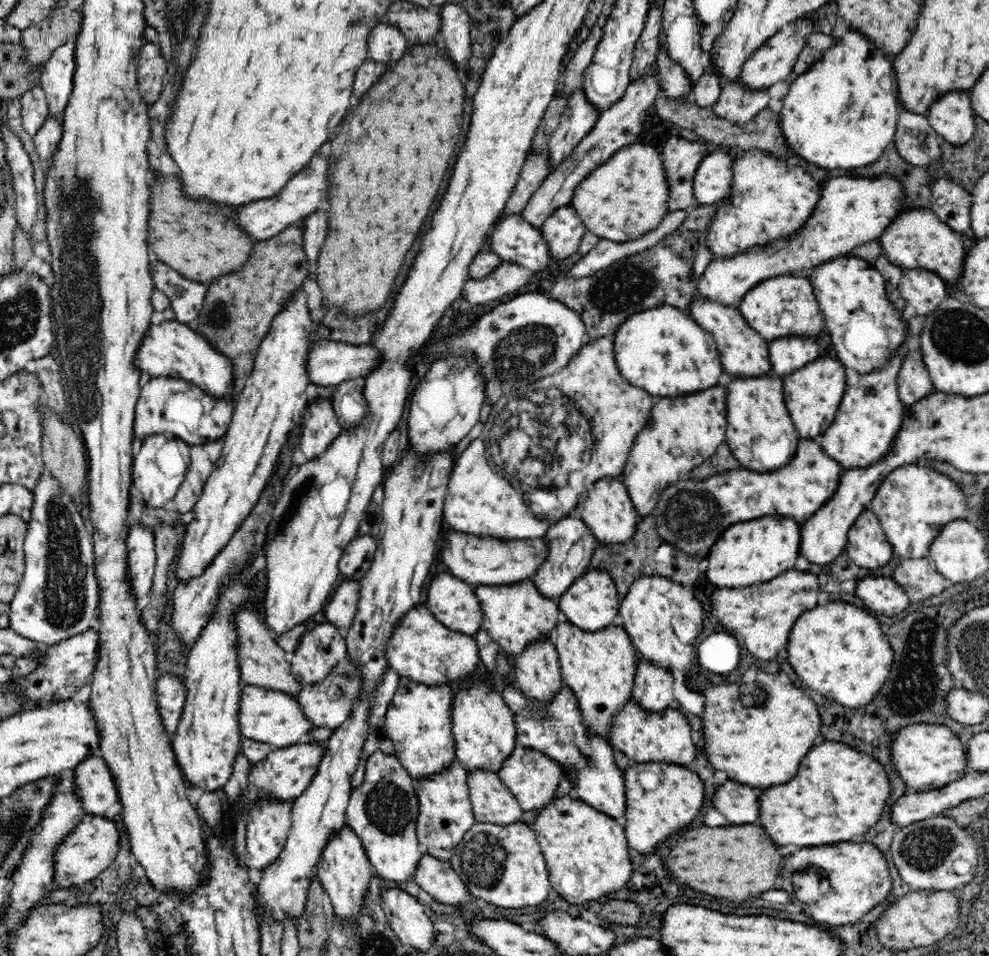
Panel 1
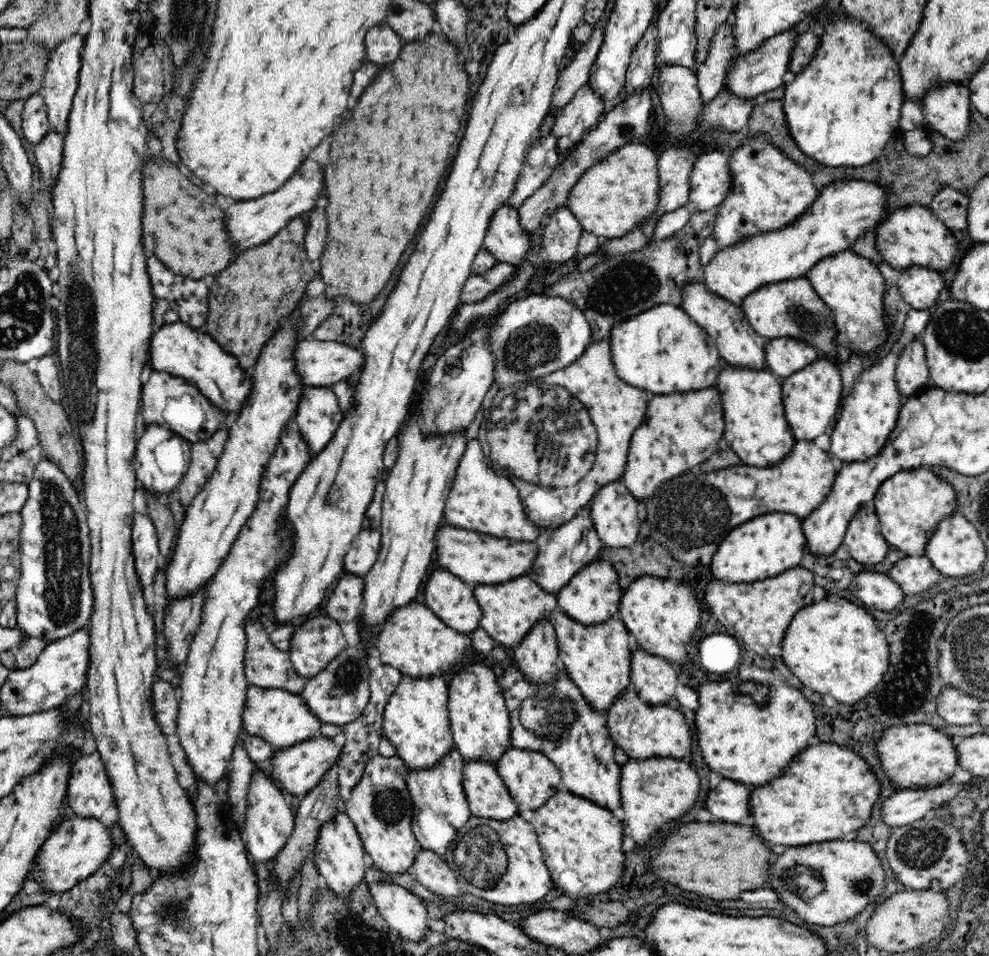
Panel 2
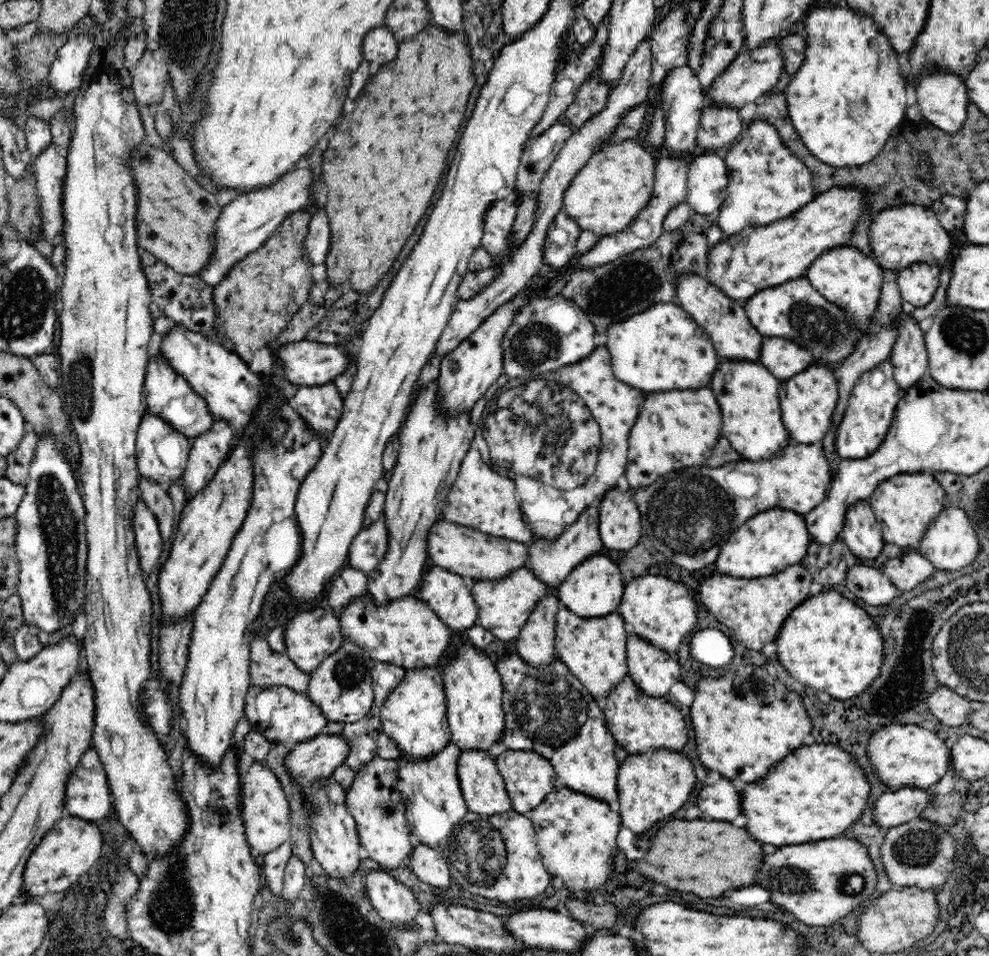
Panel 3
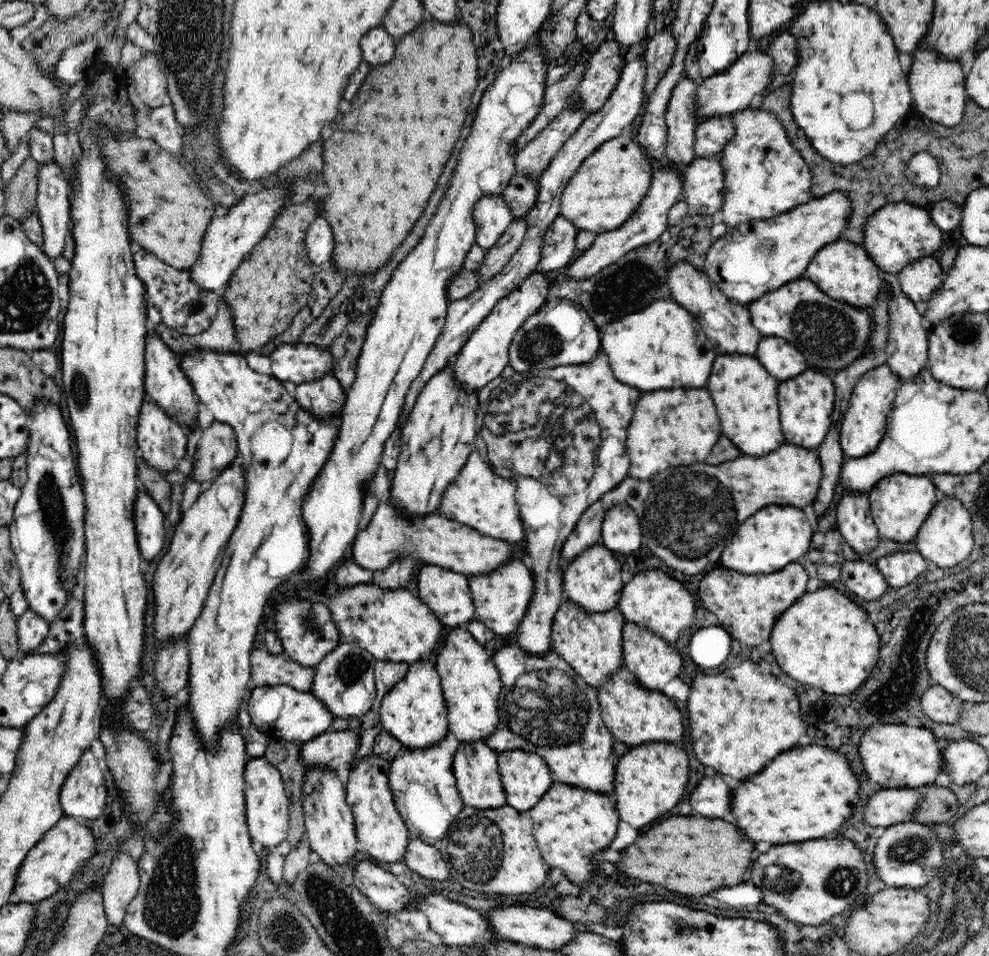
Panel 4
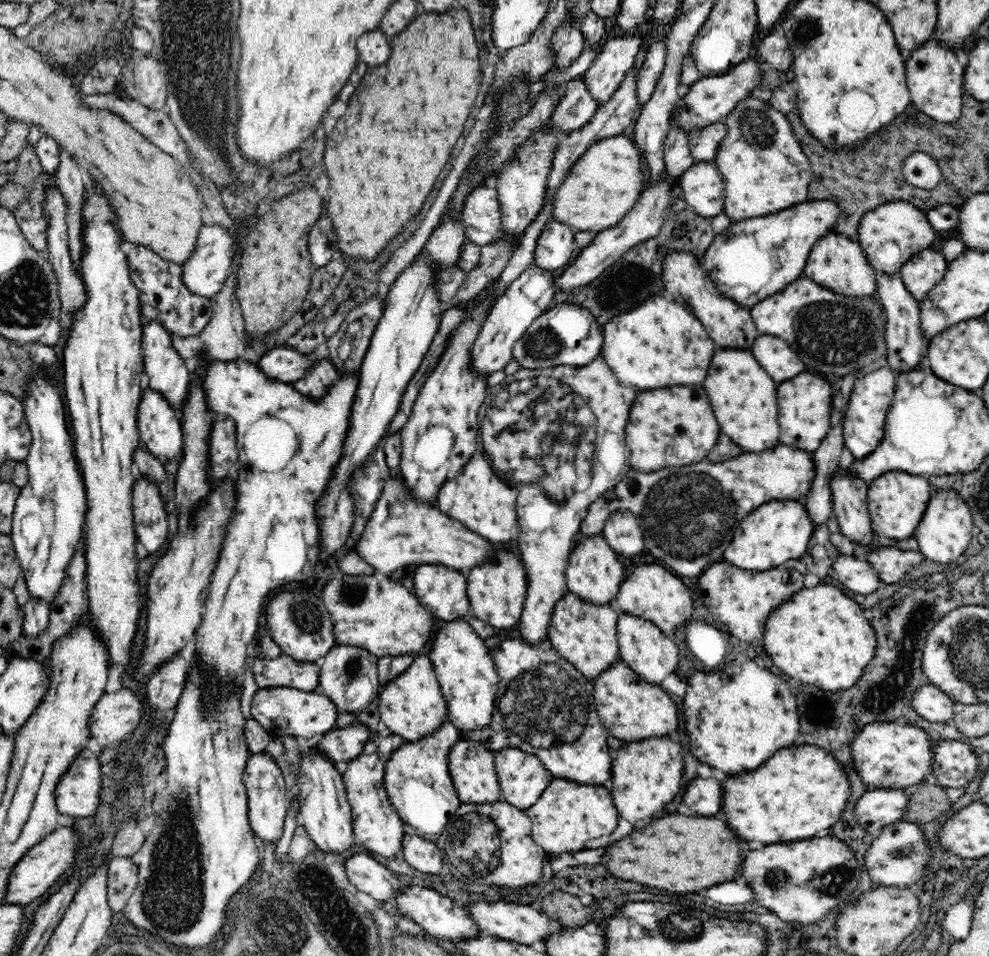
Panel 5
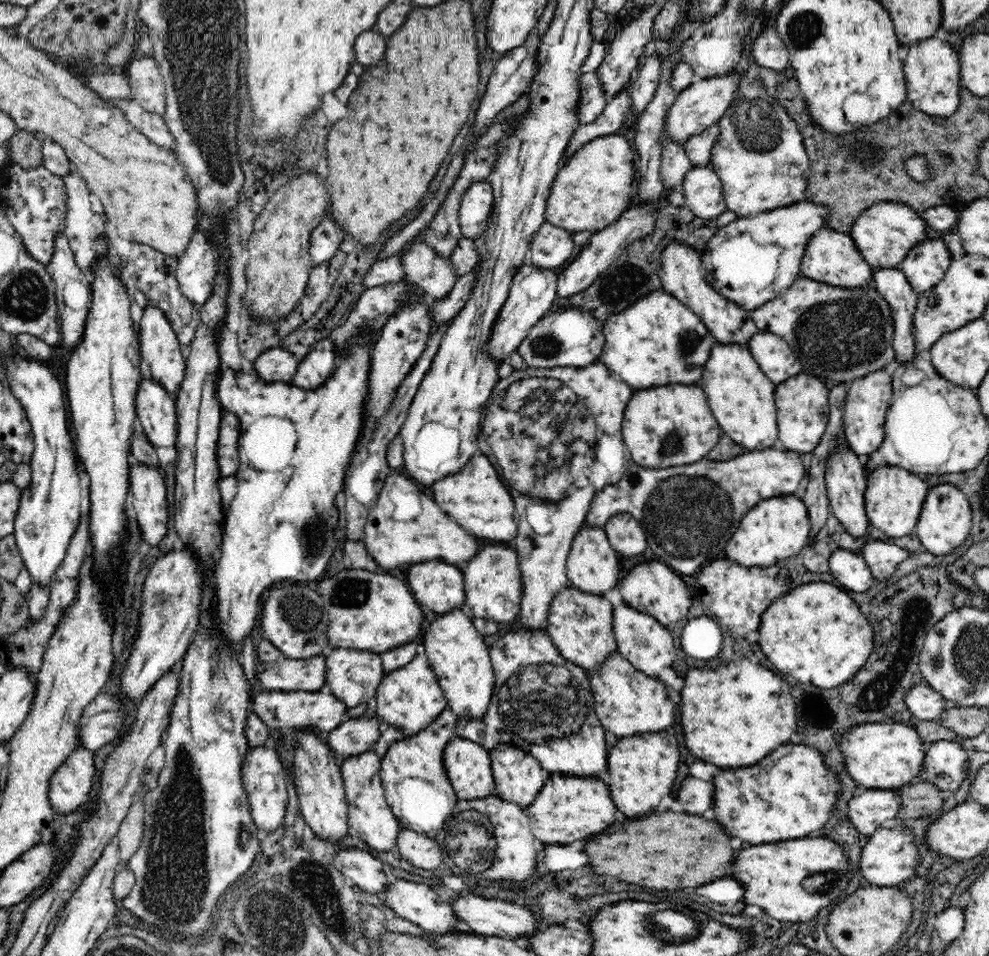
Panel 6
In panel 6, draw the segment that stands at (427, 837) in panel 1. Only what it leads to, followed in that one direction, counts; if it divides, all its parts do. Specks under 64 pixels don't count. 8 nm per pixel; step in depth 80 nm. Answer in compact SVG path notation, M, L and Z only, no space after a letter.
M446 707L422 732L390 744L384 758L381 758L380 778L385 797L403 828L434 836L454 812L458 798L447 776L442 756L455 734L456 722L457 716Z

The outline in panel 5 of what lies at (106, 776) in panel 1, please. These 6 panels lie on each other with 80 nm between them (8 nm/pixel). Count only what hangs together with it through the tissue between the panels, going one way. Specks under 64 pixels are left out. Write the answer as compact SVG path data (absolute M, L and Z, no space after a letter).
M88 749L78 752L74 763L56 785L56 808L72 817L92 816L100 804L102 772L98 758Z

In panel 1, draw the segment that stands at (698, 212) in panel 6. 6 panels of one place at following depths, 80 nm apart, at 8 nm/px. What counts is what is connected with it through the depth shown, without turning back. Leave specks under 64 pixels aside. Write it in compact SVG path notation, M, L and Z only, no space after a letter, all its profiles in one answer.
M728 151L709 153L695 171L695 204L714 205L729 196L733 184L733 162Z

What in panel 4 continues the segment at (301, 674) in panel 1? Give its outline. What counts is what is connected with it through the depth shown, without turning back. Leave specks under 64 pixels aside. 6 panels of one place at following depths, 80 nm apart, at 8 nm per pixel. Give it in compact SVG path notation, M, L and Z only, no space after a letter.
M276 600L273 606L277 636L282 642L284 653L304 667L314 667L340 644L340 633L330 610L320 602L310 600Z

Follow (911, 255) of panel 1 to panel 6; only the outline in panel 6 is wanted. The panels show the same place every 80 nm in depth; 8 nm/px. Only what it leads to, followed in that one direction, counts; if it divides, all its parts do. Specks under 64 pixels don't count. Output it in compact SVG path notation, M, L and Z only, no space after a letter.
M882 202L873 204L856 220L850 236L864 257L866 263L874 270L882 268L897 268L908 252L927 238L927 224L921 218L919 211L914 211L907 204L897 202Z

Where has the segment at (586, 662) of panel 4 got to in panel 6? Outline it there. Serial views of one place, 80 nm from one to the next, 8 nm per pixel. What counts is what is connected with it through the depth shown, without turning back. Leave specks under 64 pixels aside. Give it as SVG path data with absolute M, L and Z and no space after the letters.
M568 586L550 602L546 628L554 647L566 661L580 666L587 673L596 673L617 652L612 616L613 606L604 595L586 594Z

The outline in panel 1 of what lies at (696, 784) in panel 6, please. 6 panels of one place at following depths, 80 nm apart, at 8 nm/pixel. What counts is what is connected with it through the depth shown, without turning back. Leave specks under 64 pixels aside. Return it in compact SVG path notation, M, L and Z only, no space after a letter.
M726 782L716 790L714 806L732 824L754 824L760 820L758 794L754 788L738 782Z

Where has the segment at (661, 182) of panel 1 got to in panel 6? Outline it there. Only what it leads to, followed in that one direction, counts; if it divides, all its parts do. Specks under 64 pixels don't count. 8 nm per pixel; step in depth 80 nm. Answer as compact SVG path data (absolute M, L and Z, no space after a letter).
M600 136L582 144L582 147L562 166L554 180L548 196L545 221L564 228L571 233L592 230L597 232L606 228L612 220L618 220L632 198L637 195L636 188L637 153L624 136Z

